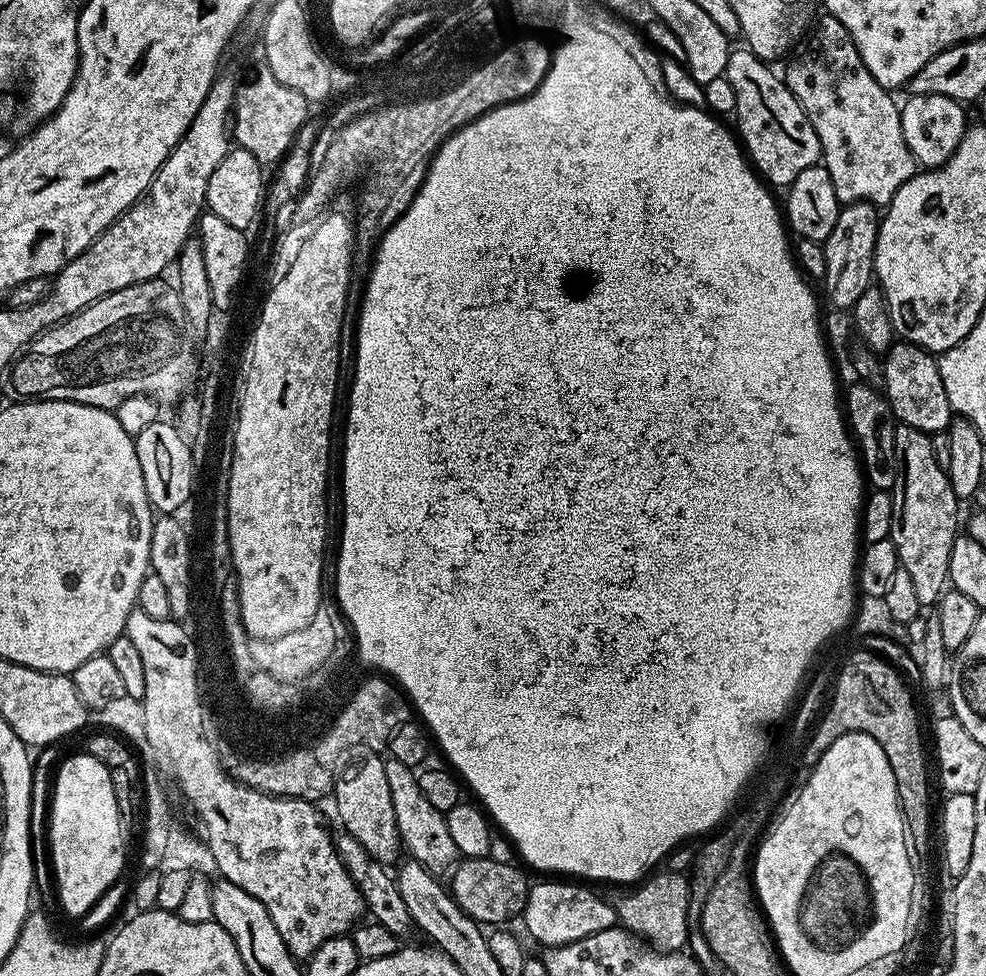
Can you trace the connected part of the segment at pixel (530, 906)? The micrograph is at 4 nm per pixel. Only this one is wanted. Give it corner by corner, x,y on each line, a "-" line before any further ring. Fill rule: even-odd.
568,882
572,884
536,884
533,883
528,889
528,898
526,906
522,913
524,928
537,940
544,944
547,949
556,948
560,944
569,944
578,942
578,938
590,938
590,934
598,934
607,928
615,928
618,924
618,912
615,907
612,908
596,892
591,892
588,888
583,888
583,883

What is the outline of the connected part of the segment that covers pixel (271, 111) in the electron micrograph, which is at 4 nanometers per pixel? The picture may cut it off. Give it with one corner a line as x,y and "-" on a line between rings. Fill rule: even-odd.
260,62
239,81
236,90
236,106
234,109
234,140
239,147
250,150
254,158
258,158
261,166
279,165
288,148
294,142
298,130
310,119
310,101
298,90
286,86
286,82
278,82
274,78
274,70
270,70
267,62

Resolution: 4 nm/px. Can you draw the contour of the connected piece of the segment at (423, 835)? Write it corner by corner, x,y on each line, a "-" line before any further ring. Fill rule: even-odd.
391,758
385,759
384,765
386,782
390,786
390,798
394,801
394,818
398,818
401,845
408,852
407,855
426,866
426,870
434,874
444,871
447,873
457,863
458,853
454,838
450,838
450,830
446,830
444,813
434,810
434,806
430,806
430,802
422,798
422,789
418,787
417,773
413,769
402,766
402,762

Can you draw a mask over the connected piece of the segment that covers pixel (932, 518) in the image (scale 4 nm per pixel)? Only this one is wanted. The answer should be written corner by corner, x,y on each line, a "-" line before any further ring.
897,423
892,433
891,447
896,447
900,459
898,467
898,490
892,492
892,531
890,539
896,548
899,567
906,569
913,582
915,595
922,606
932,606
939,601
949,587
948,567
950,550
954,546
956,507
958,501
948,481
948,473
936,461
932,449
933,437
914,426

